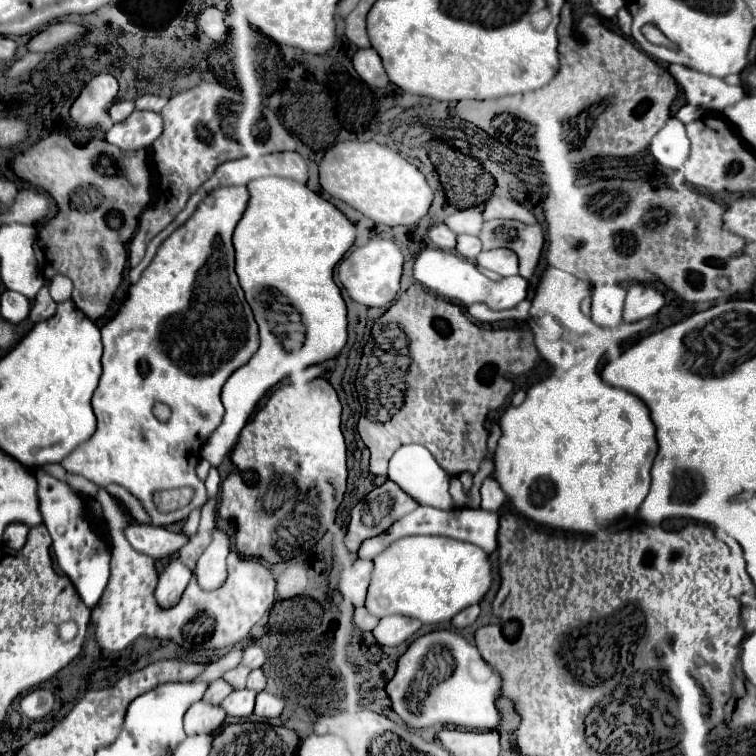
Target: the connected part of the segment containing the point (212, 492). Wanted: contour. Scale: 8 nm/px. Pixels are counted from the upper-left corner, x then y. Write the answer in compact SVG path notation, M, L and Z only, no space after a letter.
M211 467L210 472L204 483L207 489L208 500L211 499L211 497L217 496L220 491L222 480L220 480L220 474L217 471L217 468Z

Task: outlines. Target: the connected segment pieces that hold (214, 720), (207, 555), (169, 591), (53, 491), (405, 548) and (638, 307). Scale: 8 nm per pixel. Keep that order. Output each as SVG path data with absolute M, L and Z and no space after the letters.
M197 701L185 713L185 733L195 735L195 733L213 731L217 725L221 725L225 721L225 717L227 715L225 715L225 711L221 711L219 705Z
M215 529L211 533L211 543L205 549L195 569L197 581L203 589L217 589L227 579L225 559L231 551L231 543L227 533Z
M181 559L169 561L165 571L159 575L159 585L155 589L157 603L161 607L173 607L175 603L179 603L189 579L191 579L191 569Z
M47 473L37 475L37 487L39 487L37 491L39 511L41 511L45 527L49 529L53 537L53 553L57 557L57 563L63 569L63 573L73 581L85 605L93 607L99 601L107 585L107 579L110 576L111 554L103 537L97 535L97 531L91 527L87 519L87 511L85 511L87 499L79 495L77 491L73 491L67 483Z
M441 535L403 537L395 541L393 545L389 545L381 555L377 555L373 563L375 563L375 569L371 575L371 585L369 585L365 607L369 609L371 615L377 615L377 617L397 613L397 615L419 619L421 623L429 623L429 625L449 623L459 611L471 605L479 605L493 585L491 559L487 551L483 551L481 547L473 543L463 543L463 541L441 537Z
M635 283L627 289L623 319L625 323L635 323L657 315L663 307L665 307L665 297L655 287Z

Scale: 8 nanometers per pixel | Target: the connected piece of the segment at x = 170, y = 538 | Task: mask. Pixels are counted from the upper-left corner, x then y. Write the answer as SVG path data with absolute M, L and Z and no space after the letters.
M127 525L125 537L137 551L149 553L155 559L167 557L187 543L185 535L171 533L167 529L159 529L151 525Z

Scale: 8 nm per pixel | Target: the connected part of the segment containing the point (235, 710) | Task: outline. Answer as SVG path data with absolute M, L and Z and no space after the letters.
M239 689L239 691L233 691L229 697L225 697L221 701L221 707L227 711L229 717L237 717L237 719L245 719L253 713L255 709L255 697L257 697L257 691L251 691L251 689Z

